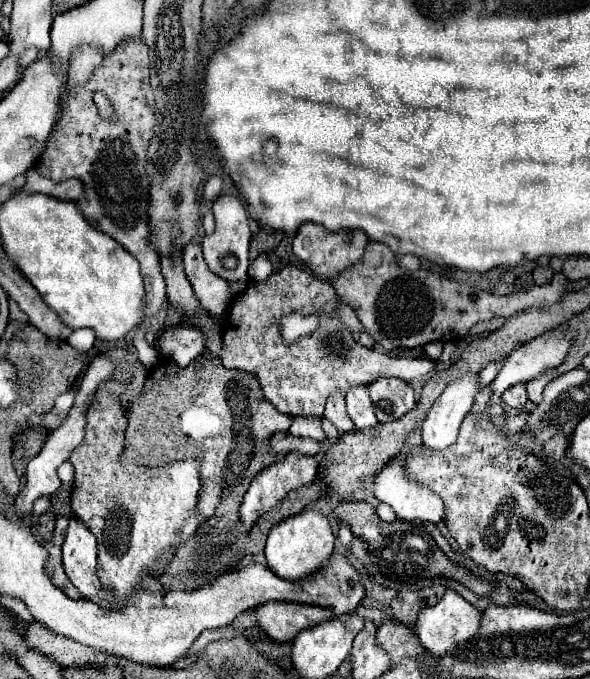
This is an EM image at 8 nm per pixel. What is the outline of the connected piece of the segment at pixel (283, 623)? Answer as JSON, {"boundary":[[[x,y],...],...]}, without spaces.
{"boundary":[[[266,602],[256,608],[258,626],[278,642],[290,642],[300,630],[312,628],[320,622],[334,618],[330,608],[316,608],[292,602]]]}

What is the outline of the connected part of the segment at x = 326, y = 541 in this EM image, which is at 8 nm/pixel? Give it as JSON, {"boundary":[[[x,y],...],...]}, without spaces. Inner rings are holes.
{"boundary":[[[304,510],[276,524],[268,532],[268,542],[266,542],[268,568],[284,580],[300,580],[316,572],[316,568],[322,568],[324,560],[328,560],[328,556],[332,554],[334,540],[336,536],[330,526],[330,520],[318,510]]]}

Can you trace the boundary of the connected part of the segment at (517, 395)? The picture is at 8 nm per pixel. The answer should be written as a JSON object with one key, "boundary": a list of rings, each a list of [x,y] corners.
{"boundary":[[[516,384],[516,386],[508,388],[508,390],[502,394],[502,400],[504,400],[510,408],[524,408],[526,402],[528,402],[528,394],[526,394],[524,384]]]}

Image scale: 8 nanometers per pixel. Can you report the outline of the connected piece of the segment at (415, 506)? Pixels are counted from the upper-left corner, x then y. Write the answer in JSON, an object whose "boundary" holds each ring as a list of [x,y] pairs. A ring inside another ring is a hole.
{"boundary":[[[394,458],[392,462],[388,462],[380,474],[376,474],[376,482],[374,482],[374,494],[378,500],[386,502],[392,506],[392,510],[396,512],[398,518],[402,520],[420,520],[420,522],[432,522],[438,524],[444,518],[444,502],[440,500],[440,496],[436,496],[430,488],[420,486],[420,484],[412,484],[412,480],[406,476],[404,472],[404,460],[402,458]]]}

